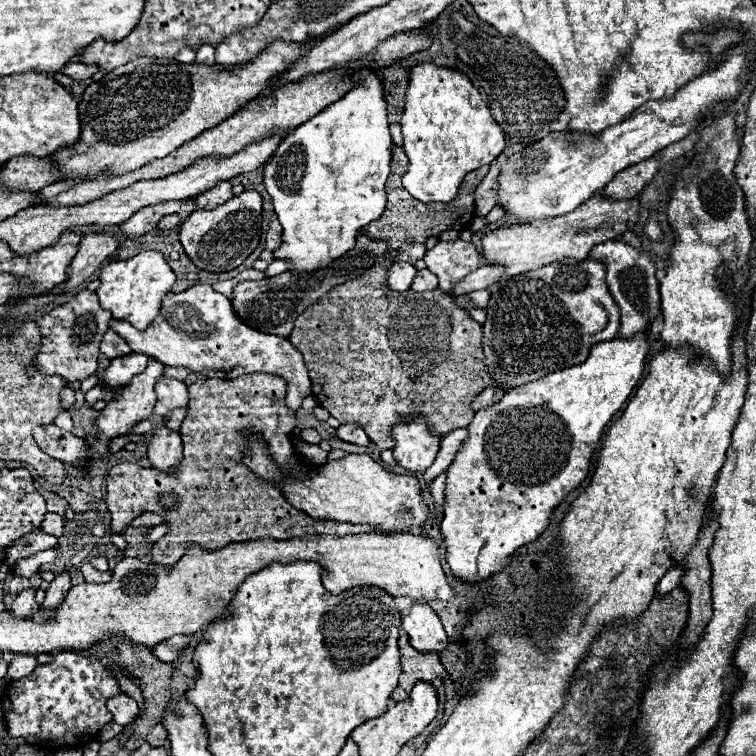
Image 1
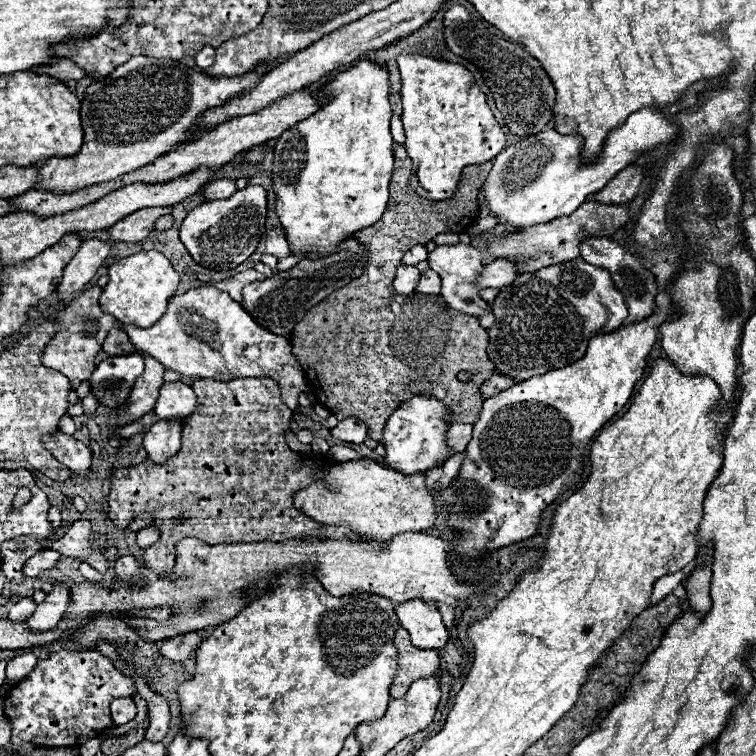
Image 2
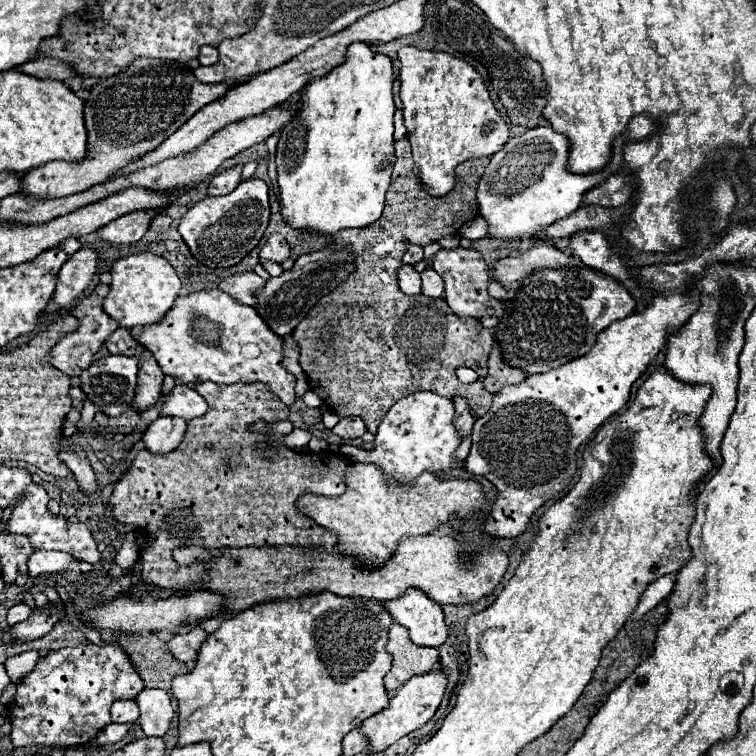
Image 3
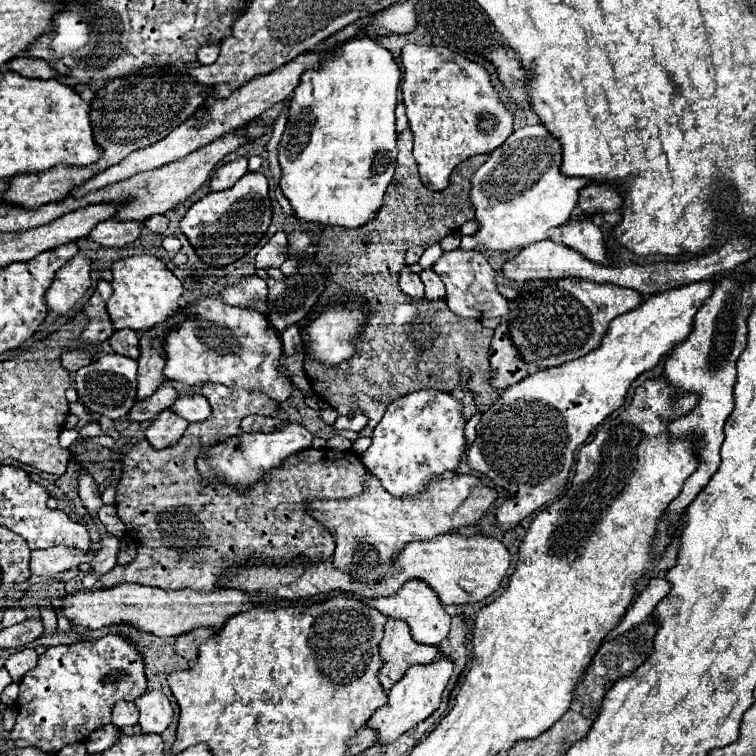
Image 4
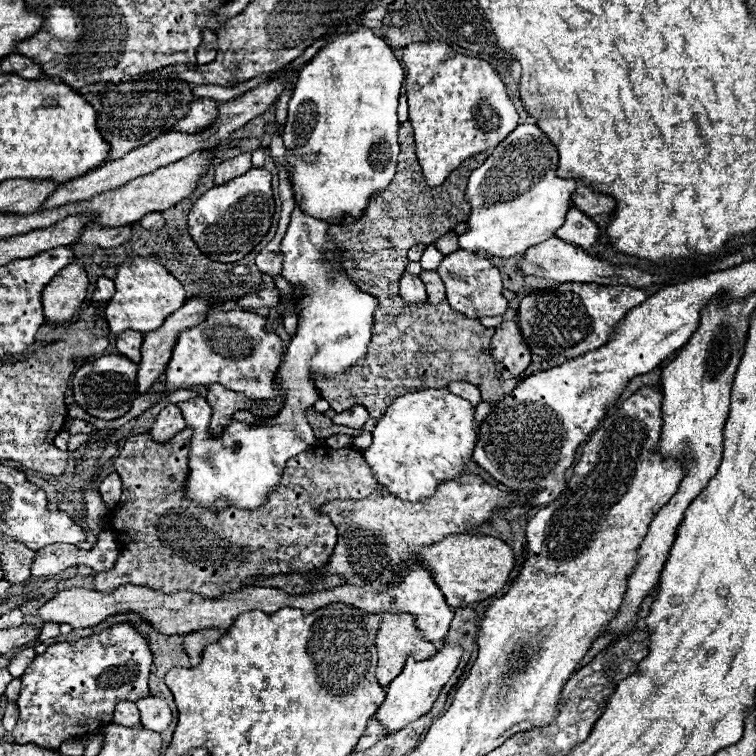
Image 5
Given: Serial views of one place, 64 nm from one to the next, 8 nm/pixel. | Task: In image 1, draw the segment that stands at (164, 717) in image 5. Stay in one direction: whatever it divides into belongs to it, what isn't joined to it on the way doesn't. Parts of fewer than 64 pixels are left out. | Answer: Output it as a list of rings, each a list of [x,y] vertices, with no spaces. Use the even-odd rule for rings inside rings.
[[[158,720],[158,722],[156,722],[156,726],[152,728],[152,732],[148,734],[146,742],[148,742],[148,744],[152,744],[152,746],[164,746],[166,738],[168,738],[168,732],[166,732],[166,728],[164,728],[162,720]]]

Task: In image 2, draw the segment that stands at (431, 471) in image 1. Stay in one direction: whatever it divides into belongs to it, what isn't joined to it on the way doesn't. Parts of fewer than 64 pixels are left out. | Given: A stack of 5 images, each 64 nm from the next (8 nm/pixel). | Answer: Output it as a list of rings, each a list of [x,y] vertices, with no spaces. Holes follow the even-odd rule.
[[[450,424],[450,434],[448,434],[448,446],[454,452],[462,452],[466,448],[466,444],[470,442],[472,436],[472,424]]]

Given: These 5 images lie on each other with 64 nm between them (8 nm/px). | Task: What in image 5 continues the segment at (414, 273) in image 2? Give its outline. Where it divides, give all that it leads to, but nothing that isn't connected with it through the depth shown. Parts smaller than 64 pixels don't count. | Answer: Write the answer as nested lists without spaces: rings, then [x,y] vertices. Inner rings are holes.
[[[402,274],[400,278],[400,296],[406,304],[422,304],[426,302],[426,288],[418,276]]]

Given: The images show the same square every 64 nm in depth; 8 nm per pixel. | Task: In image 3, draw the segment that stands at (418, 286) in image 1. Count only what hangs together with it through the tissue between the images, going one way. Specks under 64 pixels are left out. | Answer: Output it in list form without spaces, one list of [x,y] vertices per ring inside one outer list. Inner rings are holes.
[[[426,268],[420,276],[422,276],[422,294],[424,296],[430,296],[430,298],[444,296],[444,280],[432,268]]]

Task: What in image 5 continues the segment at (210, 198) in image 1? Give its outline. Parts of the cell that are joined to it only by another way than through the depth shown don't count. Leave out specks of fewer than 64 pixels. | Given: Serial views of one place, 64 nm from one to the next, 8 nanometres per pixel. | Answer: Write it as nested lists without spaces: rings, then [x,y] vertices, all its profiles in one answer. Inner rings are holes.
[[[250,152],[240,154],[236,158],[230,158],[230,160],[226,160],[226,162],[222,162],[222,164],[216,166],[214,184],[224,184],[224,182],[228,182],[228,180],[232,180],[232,178],[248,172],[250,168],[252,168],[252,156],[250,156]]]

